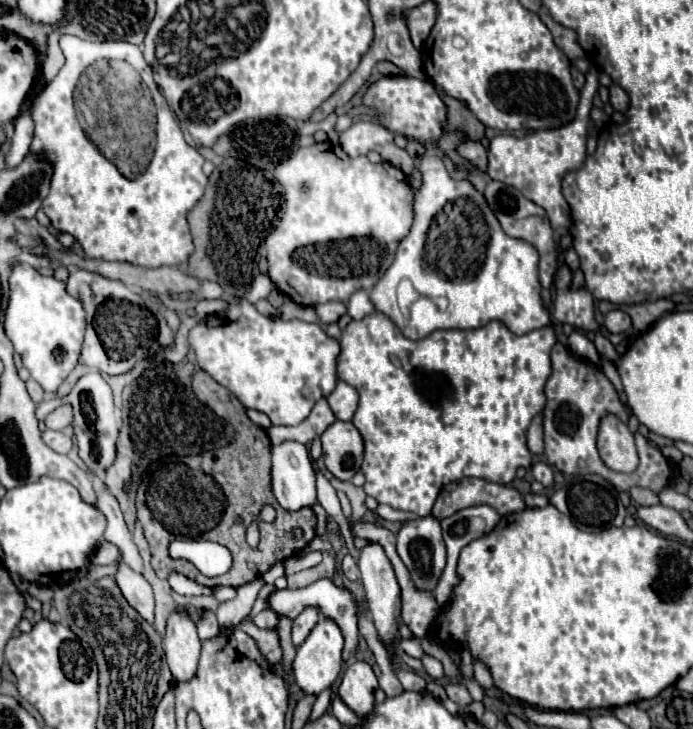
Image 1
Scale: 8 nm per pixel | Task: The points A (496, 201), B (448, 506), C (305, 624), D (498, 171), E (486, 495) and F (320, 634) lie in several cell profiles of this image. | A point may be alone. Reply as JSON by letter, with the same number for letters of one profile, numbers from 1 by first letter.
{"A":1,"B":2,"C":3,"D":4,"E":2,"F":5}

